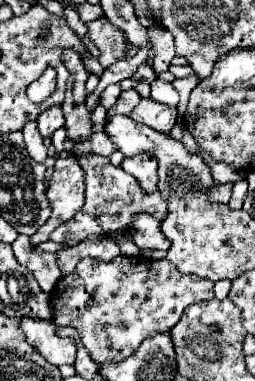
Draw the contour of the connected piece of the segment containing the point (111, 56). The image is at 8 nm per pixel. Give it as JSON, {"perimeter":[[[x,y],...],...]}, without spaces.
{"perimeter":[[[99,17],[91,23],[87,23],[87,37],[89,41],[99,49],[101,57],[99,63],[103,67],[109,67],[111,63],[127,57],[127,41],[125,33],[109,23],[107,17]]]}

